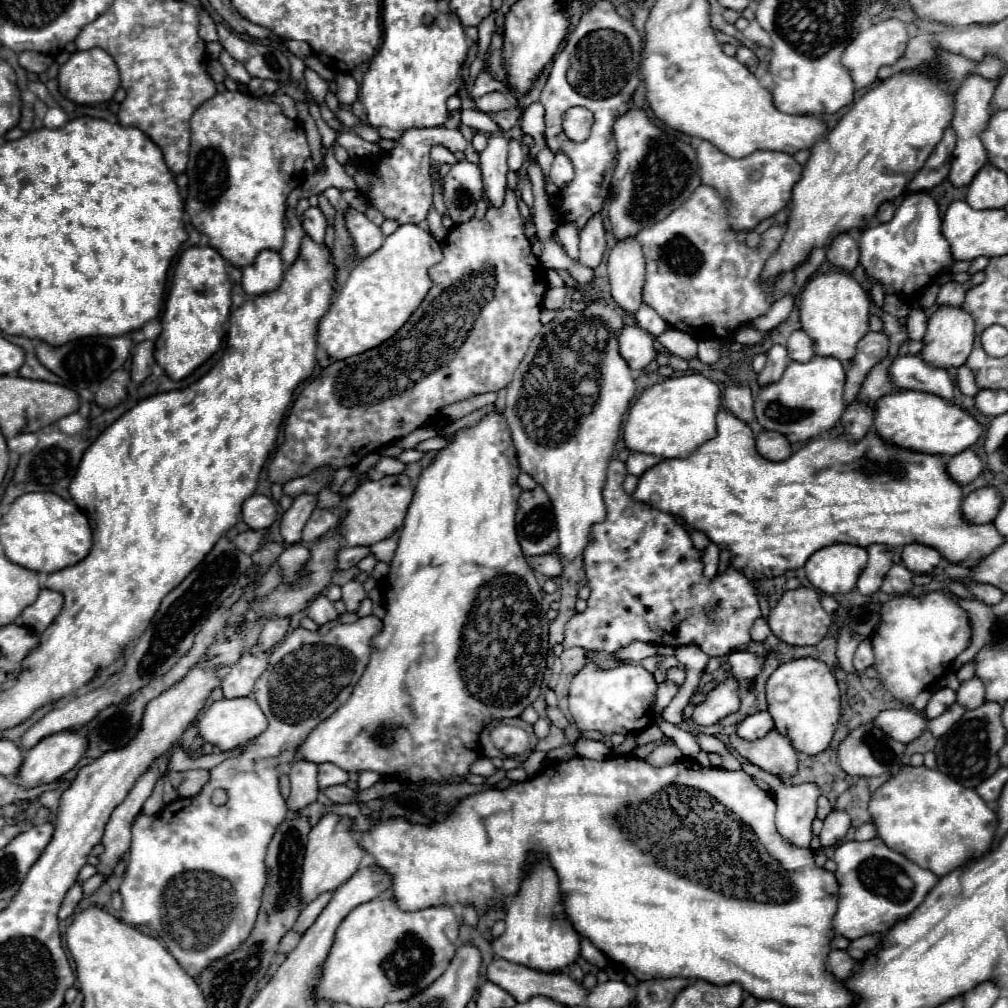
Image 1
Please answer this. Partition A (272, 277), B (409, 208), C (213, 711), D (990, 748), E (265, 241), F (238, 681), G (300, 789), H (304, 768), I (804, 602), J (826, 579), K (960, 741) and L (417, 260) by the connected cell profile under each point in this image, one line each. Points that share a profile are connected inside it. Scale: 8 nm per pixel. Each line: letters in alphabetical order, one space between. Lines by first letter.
A
B
C
D K
E
F
G H
I
J
L

